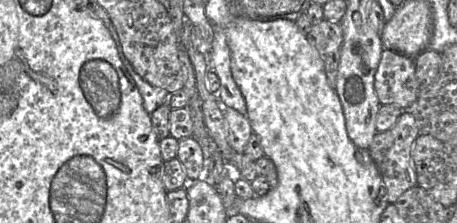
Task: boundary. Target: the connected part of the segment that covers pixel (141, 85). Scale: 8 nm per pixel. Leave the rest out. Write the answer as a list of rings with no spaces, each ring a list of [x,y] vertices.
[[[113,24],[108,25],[108,30],[115,42],[118,55],[128,73],[136,83],[139,92],[143,99],[144,109],[151,115],[162,104],[168,103],[168,97],[170,95],[164,88],[153,86],[145,81],[132,67],[123,53],[123,49],[119,40],[119,36]]]

